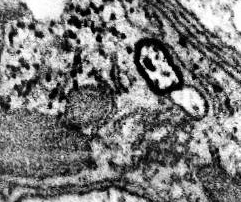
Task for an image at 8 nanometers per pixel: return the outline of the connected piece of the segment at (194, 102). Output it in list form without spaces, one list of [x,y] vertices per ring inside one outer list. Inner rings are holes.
[[[181,84],[177,88],[171,88],[169,98],[173,100],[173,104],[177,104],[181,110],[185,110],[191,118],[203,118],[205,116],[205,110],[207,110],[205,98],[197,88]]]

